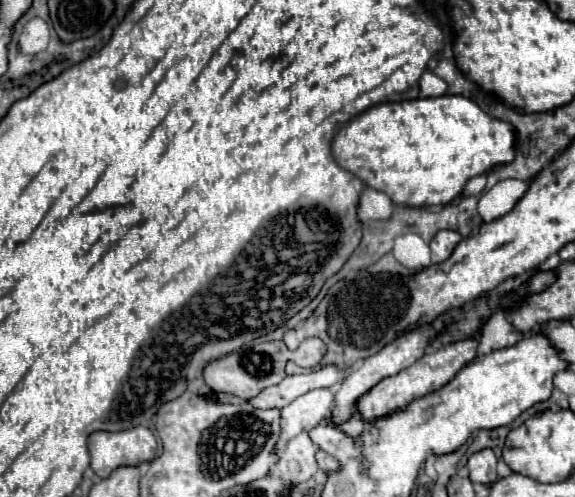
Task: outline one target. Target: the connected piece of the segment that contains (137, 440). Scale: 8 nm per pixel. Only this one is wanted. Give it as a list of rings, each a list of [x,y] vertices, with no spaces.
[[[132,427],[132,429],[124,429],[124,431],[94,431],[88,437],[88,451],[90,451],[90,467],[94,469],[94,473],[98,477],[108,477],[116,467],[120,465],[140,465],[142,461],[152,461],[156,457],[156,439],[152,435],[152,431],[148,427]]]

